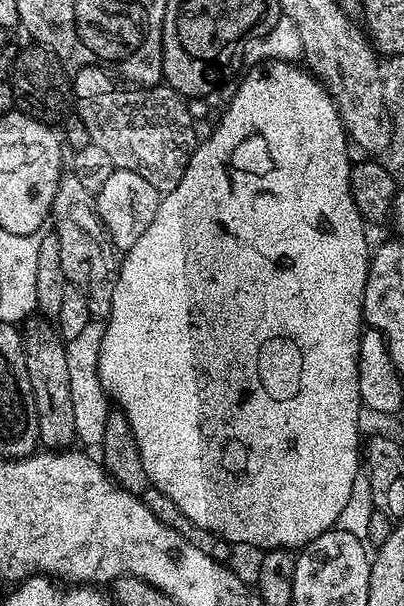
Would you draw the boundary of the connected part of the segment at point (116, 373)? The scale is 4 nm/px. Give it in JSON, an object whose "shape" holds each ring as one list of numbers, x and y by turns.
{"shape":[[272,60,271,65,264,73,251,73,239,85,239,90,231,97,223,118,216,120,213,131,209,136,200,140,191,154,185,175,181,175,181,183,173,187,173,191,162,194,157,215,153,223,149,223,145,235,133,243,133,247,122,254,119,263,119,274,117,283,113,287,113,307,111,314,105,319,103,327,103,338,99,348,99,378,101,387,107,393,108,398,113,399,114,404,122,410,127,417,129,427,132,429,132,437,137,443,137,451,141,455,145,475,150,488,161,491,181,507,181,512,188,519,193,519,197,527,201,527,210,533,216,533,223,540,231,542,232,546,252,545,258,551,268,549,290,549,298,551,304,545,308,545,317,535,327,533,336,528,339,516,349,500,349,491,353,491,353,479,361,471,361,441,359,445,359,413,361,414,361,402,359,399,359,388,357,387,357,363,359,362,359,340,365,328,363,319,363,296,365,295,365,283,367,282,367,266,369,264,369,248,367,249,367,233,363,217,357,211,357,203,353,203,351,194,351,166,352,158,347,158,349,150,349,138,343,130,341,115,337,111,334,99,327,94,327,88,319,82,319,78,306,68,290,61]]}

